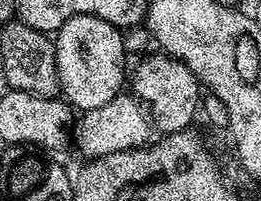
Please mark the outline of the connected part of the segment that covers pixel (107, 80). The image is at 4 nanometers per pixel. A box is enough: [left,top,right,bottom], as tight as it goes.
[54,16,128,112]

